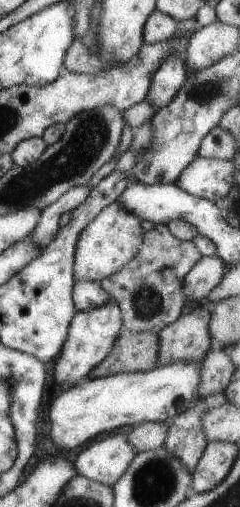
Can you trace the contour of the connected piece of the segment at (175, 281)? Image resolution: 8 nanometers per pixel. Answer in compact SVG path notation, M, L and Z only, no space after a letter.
M156 225L145 232L138 254L124 268L99 282L120 306L123 329L130 332L159 332L172 324L182 314L186 304L182 290L184 278L202 257L194 242L172 236L167 225Z

